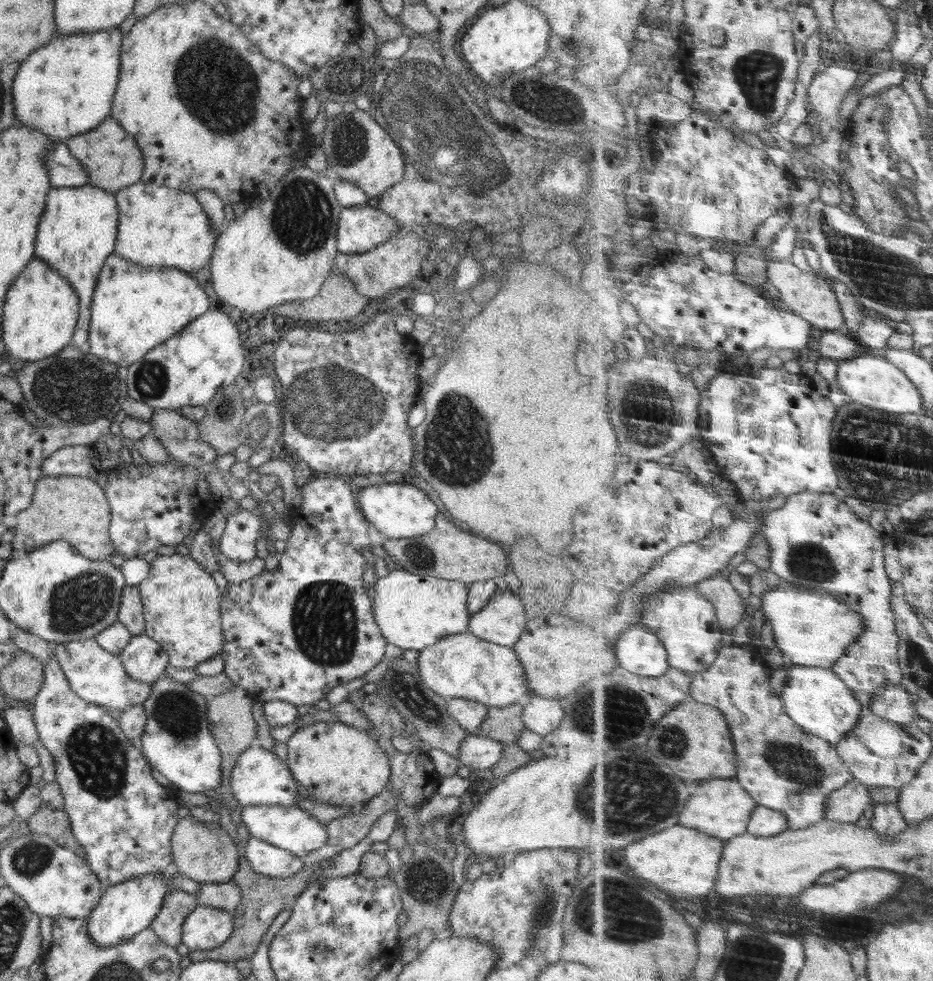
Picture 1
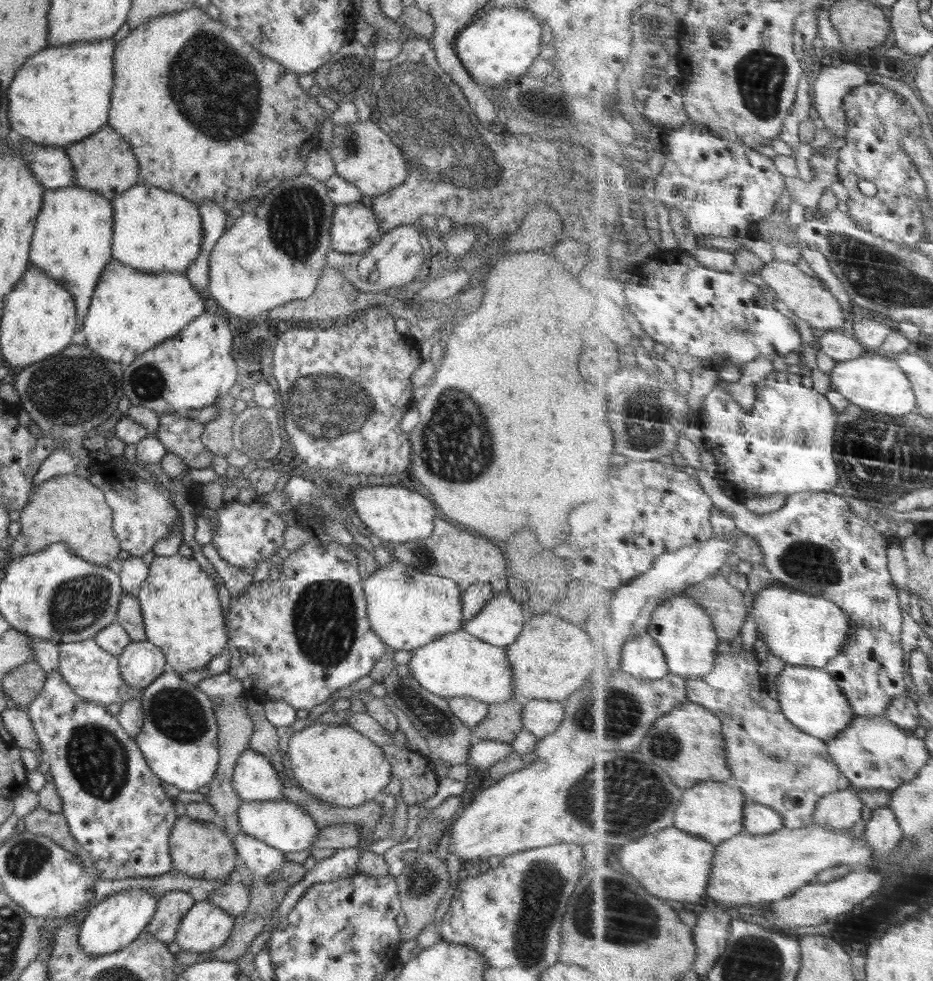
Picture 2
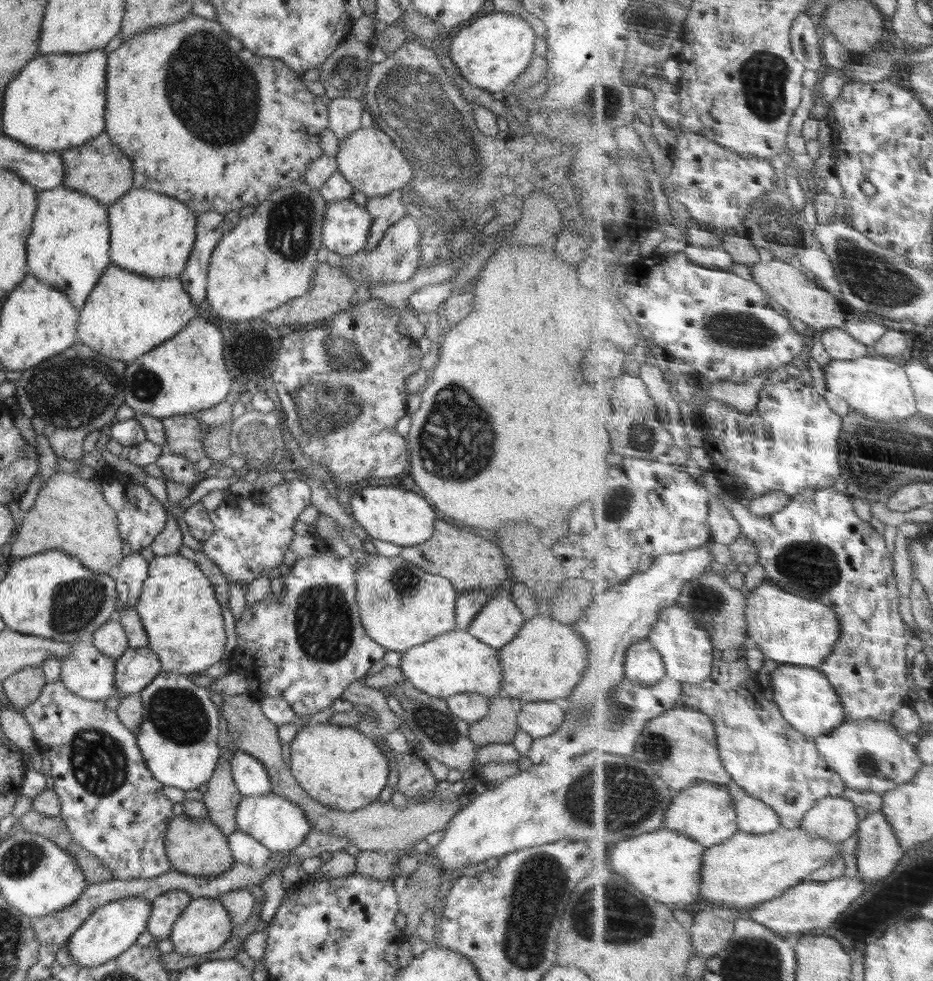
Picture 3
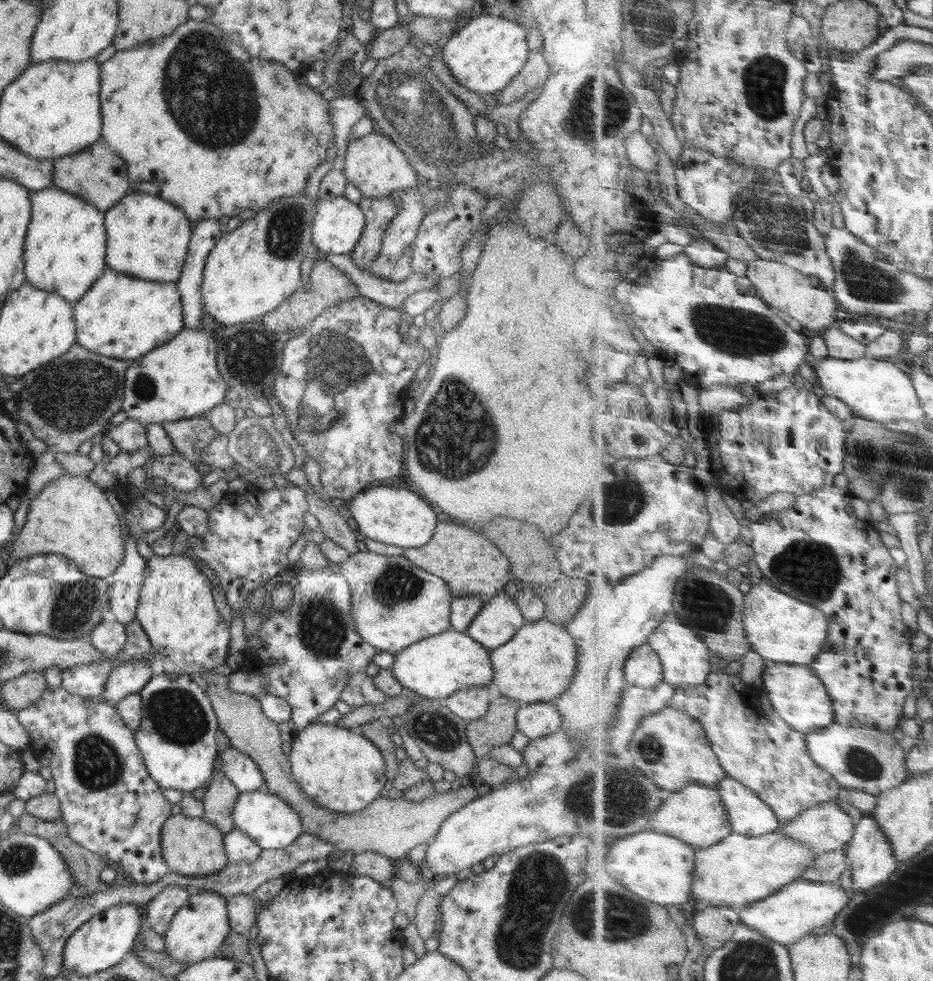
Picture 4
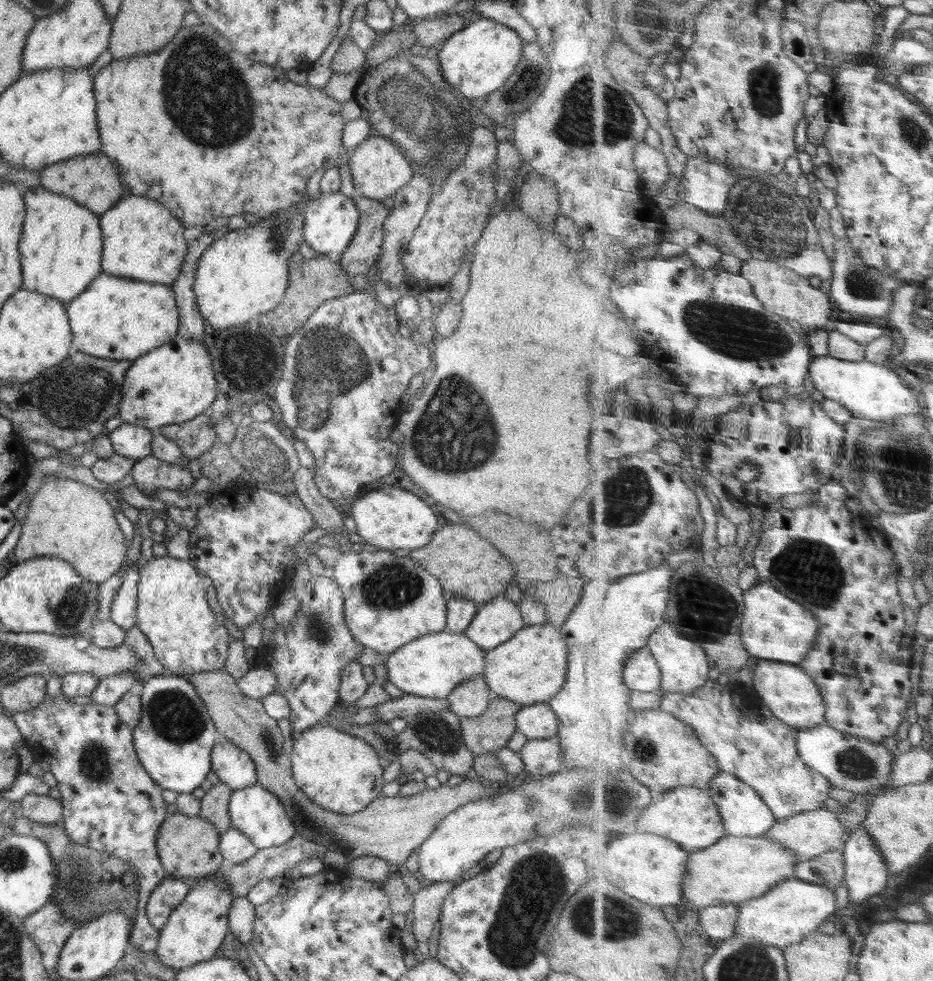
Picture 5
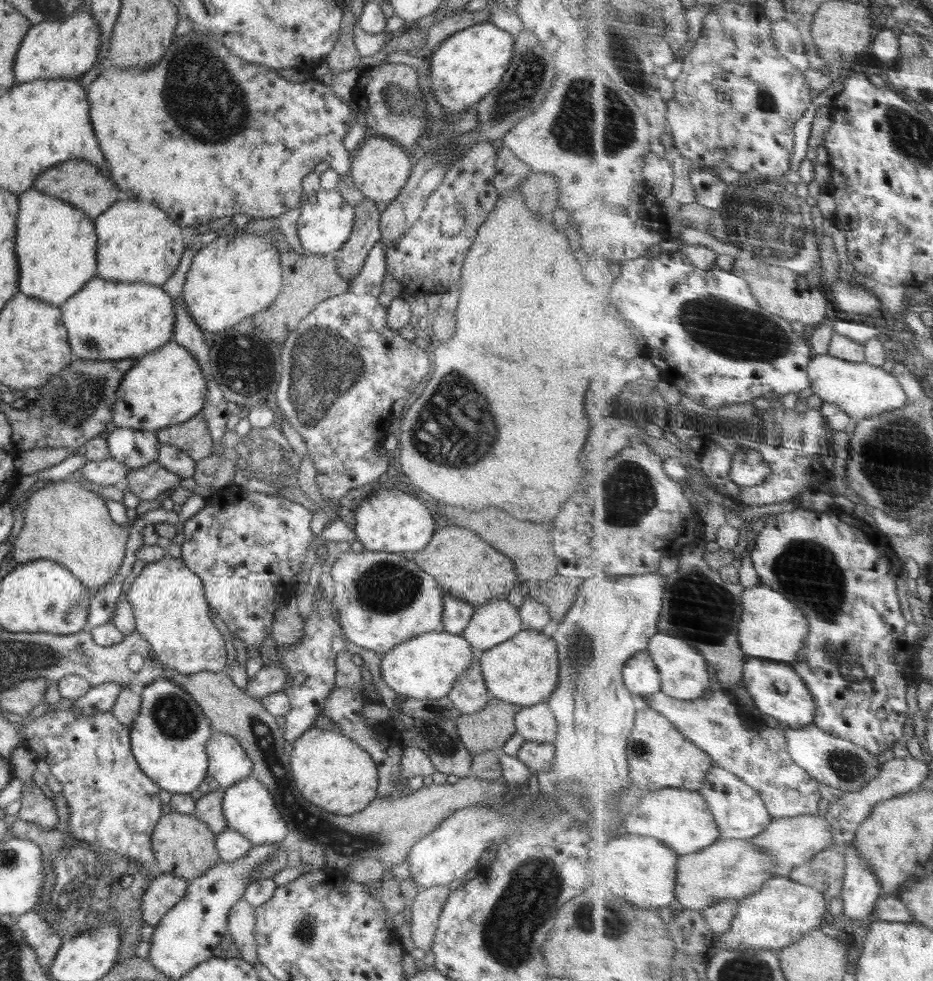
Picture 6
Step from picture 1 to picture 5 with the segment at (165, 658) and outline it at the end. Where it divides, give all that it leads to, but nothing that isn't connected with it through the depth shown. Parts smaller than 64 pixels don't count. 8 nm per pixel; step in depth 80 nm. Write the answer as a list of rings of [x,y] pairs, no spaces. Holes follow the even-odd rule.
[[[123,672],[116,676],[107,676],[98,681],[98,686],[90,695],[94,704],[114,706],[130,690],[138,691],[142,678],[133,672]]]

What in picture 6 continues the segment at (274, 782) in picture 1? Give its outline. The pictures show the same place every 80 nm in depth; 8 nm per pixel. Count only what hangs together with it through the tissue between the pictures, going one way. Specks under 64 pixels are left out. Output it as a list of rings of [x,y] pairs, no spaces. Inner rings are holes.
[[[212,731],[209,741],[206,742],[206,755],[208,756],[207,774],[210,774],[214,780],[217,780],[222,789],[232,786],[253,774],[251,758],[240,747],[240,743],[229,734]]]

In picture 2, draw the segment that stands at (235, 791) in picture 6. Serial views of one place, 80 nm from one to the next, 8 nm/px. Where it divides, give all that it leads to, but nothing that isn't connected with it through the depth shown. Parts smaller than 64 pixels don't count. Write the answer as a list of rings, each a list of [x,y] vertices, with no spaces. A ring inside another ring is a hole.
[[[284,799],[241,801],[238,809],[238,820],[242,832],[284,853],[300,852],[300,850],[311,848],[311,844],[318,838],[320,832],[320,828],[316,826],[312,817],[303,808]]]

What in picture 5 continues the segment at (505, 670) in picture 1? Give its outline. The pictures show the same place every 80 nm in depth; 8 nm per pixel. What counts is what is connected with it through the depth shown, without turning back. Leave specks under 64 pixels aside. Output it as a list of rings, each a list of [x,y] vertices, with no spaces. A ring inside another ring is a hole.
[[[448,630],[419,636],[408,642],[392,654],[386,656],[385,665],[387,678],[396,688],[414,696],[425,696],[426,698],[447,698],[452,689],[462,681],[472,677],[482,677],[484,672],[485,652],[475,642],[472,642],[464,633],[450,633]]]

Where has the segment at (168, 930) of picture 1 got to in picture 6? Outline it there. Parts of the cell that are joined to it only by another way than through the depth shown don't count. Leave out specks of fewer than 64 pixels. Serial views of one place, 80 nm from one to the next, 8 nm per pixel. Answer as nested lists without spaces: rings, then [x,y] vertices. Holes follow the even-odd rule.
[[[161,873],[151,880],[141,898],[142,918],[155,927],[186,892],[190,881],[170,873]]]

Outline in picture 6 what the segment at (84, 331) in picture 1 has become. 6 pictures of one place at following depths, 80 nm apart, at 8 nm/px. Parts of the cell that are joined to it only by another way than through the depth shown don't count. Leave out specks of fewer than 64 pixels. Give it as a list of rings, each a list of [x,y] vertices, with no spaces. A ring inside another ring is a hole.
[[[34,186],[18,197],[15,253],[19,291],[59,307],[97,274],[98,237],[93,219],[63,199],[42,194]]]

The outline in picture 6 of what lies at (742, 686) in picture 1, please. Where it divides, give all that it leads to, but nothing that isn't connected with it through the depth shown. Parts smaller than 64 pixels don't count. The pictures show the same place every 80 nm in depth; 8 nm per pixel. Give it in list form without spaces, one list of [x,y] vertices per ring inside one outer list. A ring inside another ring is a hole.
[[[724,688],[711,692],[707,689],[700,700],[680,700],[660,691],[641,696],[640,705],[658,710],[671,719],[684,736],[706,750],[716,765],[740,775],[750,786],[759,790],[767,802],[774,819],[800,817],[804,814],[819,814],[822,794],[819,779],[792,759],[790,742],[787,739],[786,724],[764,728],[752,717],[742,718],[734,698]]]

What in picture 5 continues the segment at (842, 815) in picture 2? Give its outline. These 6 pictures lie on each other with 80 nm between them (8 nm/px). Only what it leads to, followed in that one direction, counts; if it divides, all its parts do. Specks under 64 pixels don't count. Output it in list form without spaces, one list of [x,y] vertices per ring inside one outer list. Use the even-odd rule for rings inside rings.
[[[825,806],[820,810],[812,810],[789,819],[779,820],[765,835],[774,842],[781,842],[791,848],[800,863],[808,862],[828,851],[844,848],[847,844],[846,829],[838,813],[828,810]]]

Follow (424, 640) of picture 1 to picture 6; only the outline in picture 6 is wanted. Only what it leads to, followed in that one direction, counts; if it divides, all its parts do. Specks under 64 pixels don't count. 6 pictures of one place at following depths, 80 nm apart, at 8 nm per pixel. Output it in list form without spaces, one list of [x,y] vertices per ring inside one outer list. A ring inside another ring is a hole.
[[[367,551],[364,554],[366,572],[329,572],[334,594],[340,596],[335,602],[339,624],[349,642],[381,655],[416,635],[443,630],[444,590],[431,574],[400,553]]]

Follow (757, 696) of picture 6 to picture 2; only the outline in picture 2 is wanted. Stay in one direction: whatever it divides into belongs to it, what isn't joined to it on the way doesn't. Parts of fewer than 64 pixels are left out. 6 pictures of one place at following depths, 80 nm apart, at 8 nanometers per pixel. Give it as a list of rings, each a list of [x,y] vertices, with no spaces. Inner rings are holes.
[[[794,665],[785,668],[775,682],[784,714],[804,732],[829,741],[839,737],[858,717],[854,703],[838,679],[825,668]]]

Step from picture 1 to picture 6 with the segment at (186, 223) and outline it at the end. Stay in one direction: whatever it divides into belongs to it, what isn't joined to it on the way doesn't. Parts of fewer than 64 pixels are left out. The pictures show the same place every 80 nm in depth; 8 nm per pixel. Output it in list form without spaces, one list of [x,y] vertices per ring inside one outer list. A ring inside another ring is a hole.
[[[122,196],[93,219],[97,242],[96,276],[117,282],[140,282],[162,286],[179,266],[184,252],[180,225],[160,207]]]

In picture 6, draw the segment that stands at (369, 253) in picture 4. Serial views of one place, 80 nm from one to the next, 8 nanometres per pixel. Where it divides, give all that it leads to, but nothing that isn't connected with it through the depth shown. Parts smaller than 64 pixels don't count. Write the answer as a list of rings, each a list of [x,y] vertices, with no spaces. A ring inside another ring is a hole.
[[[364,198],[358,206],[353,207],[355,217],[352,232],[342,248],[333,255],[339,275],[349,282],[362,270],[370,249],[381,240],[380,212],[375,203]]]

